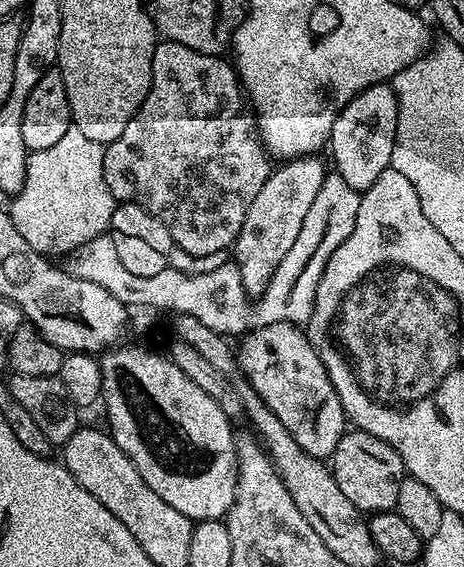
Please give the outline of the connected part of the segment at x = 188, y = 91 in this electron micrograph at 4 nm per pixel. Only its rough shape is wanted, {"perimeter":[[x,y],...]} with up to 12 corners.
{"perimeter":[[175,41],[104,148],[115,202],[197,257],[271,158],[233,64]]}

